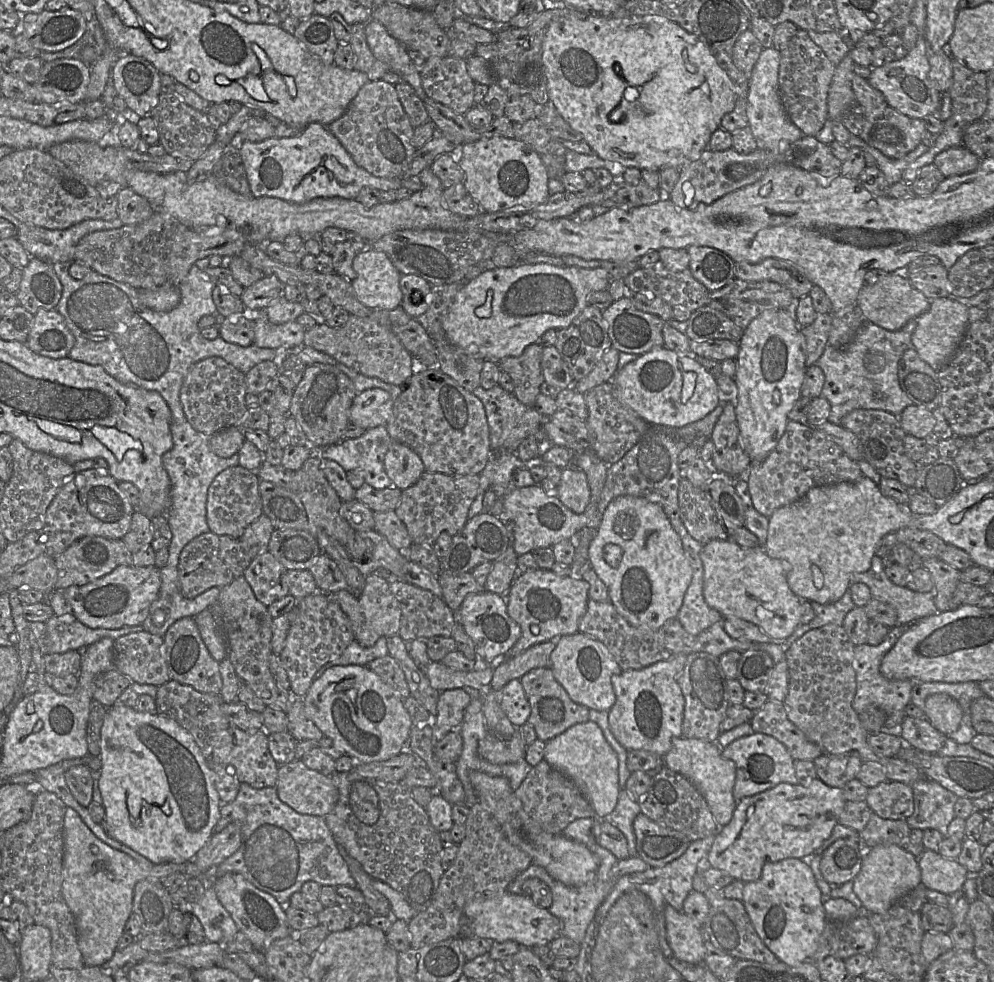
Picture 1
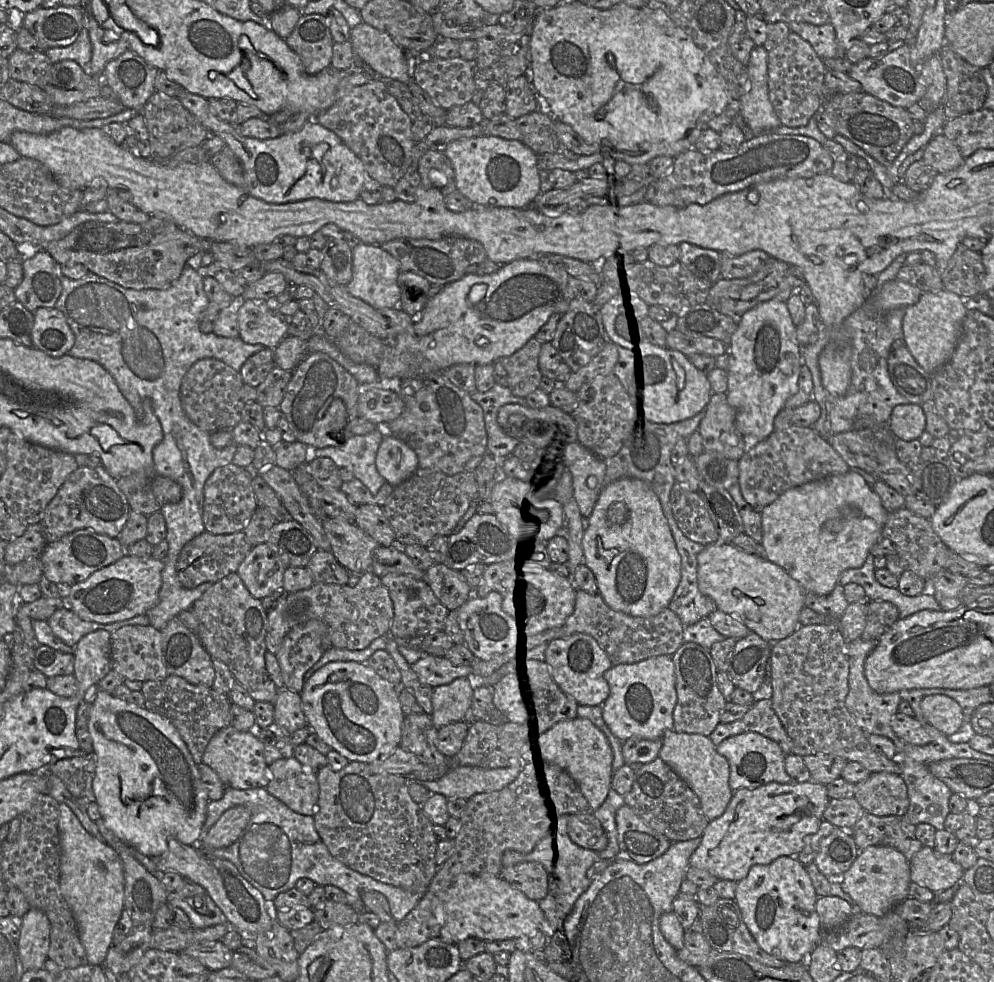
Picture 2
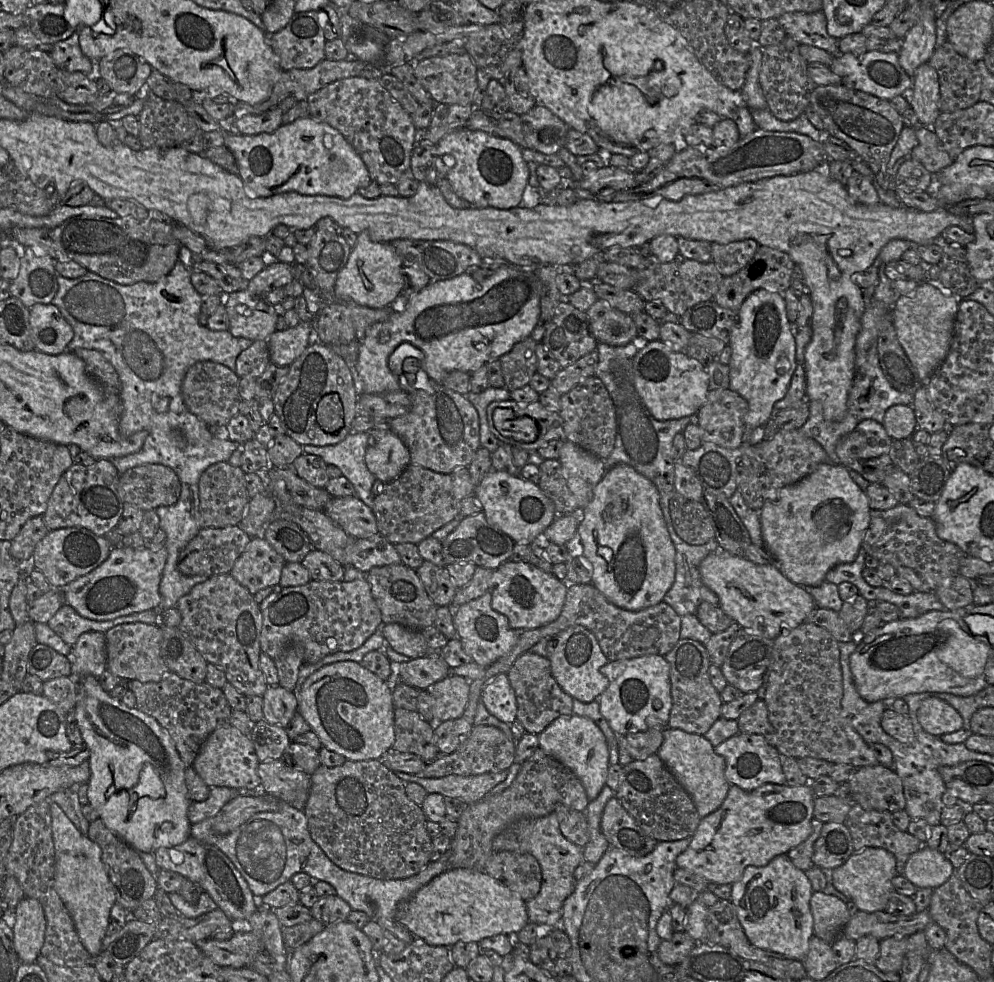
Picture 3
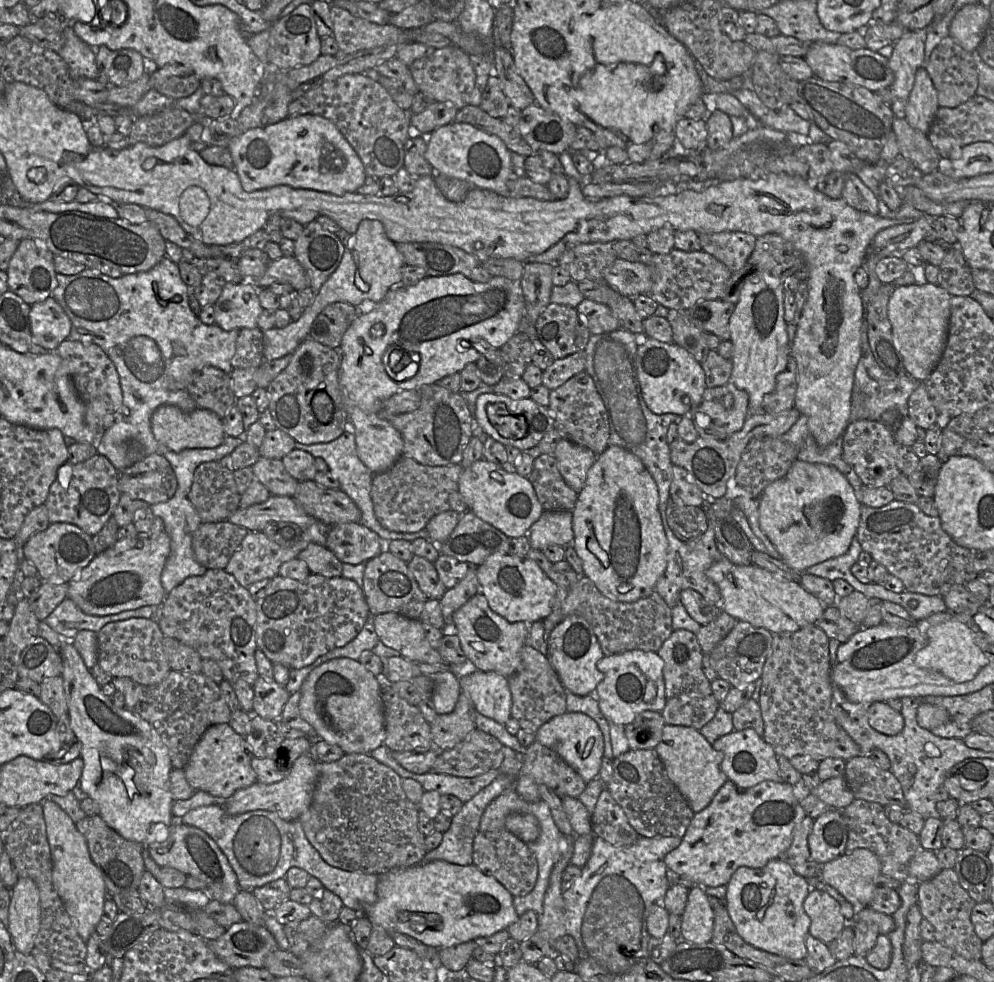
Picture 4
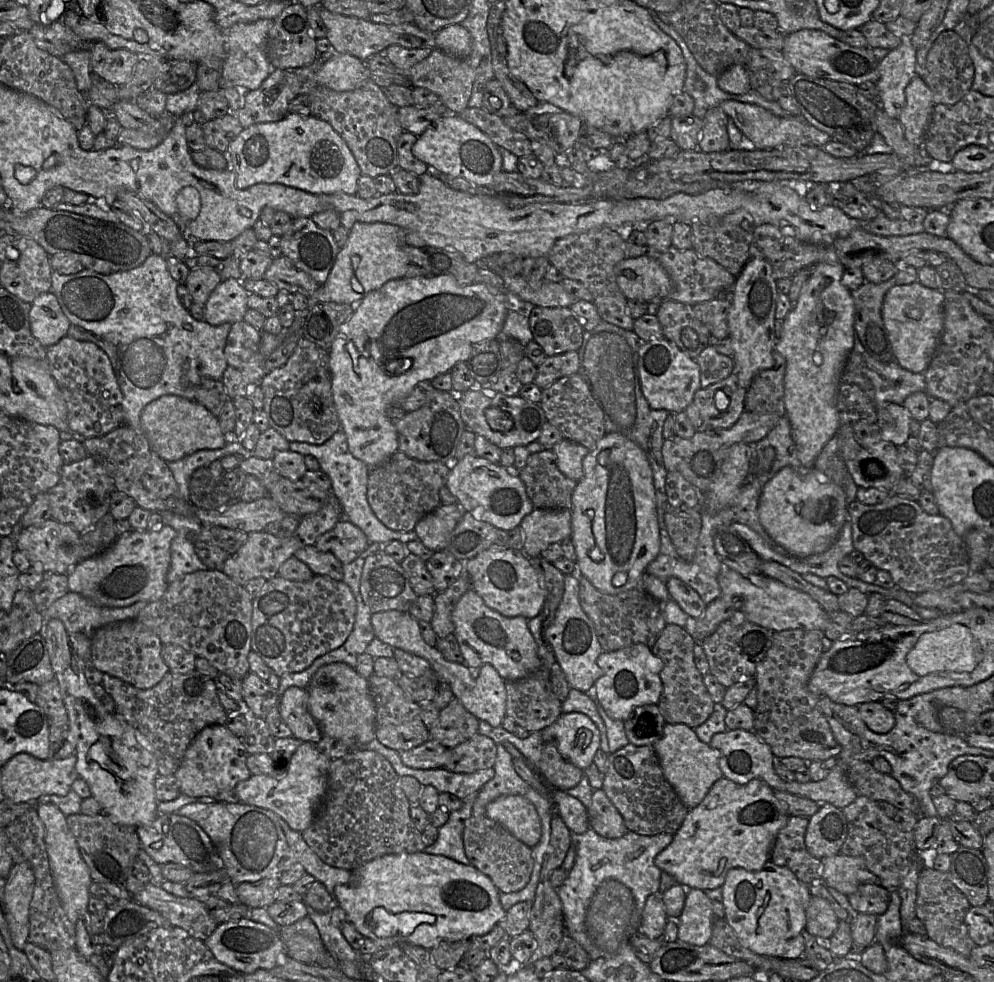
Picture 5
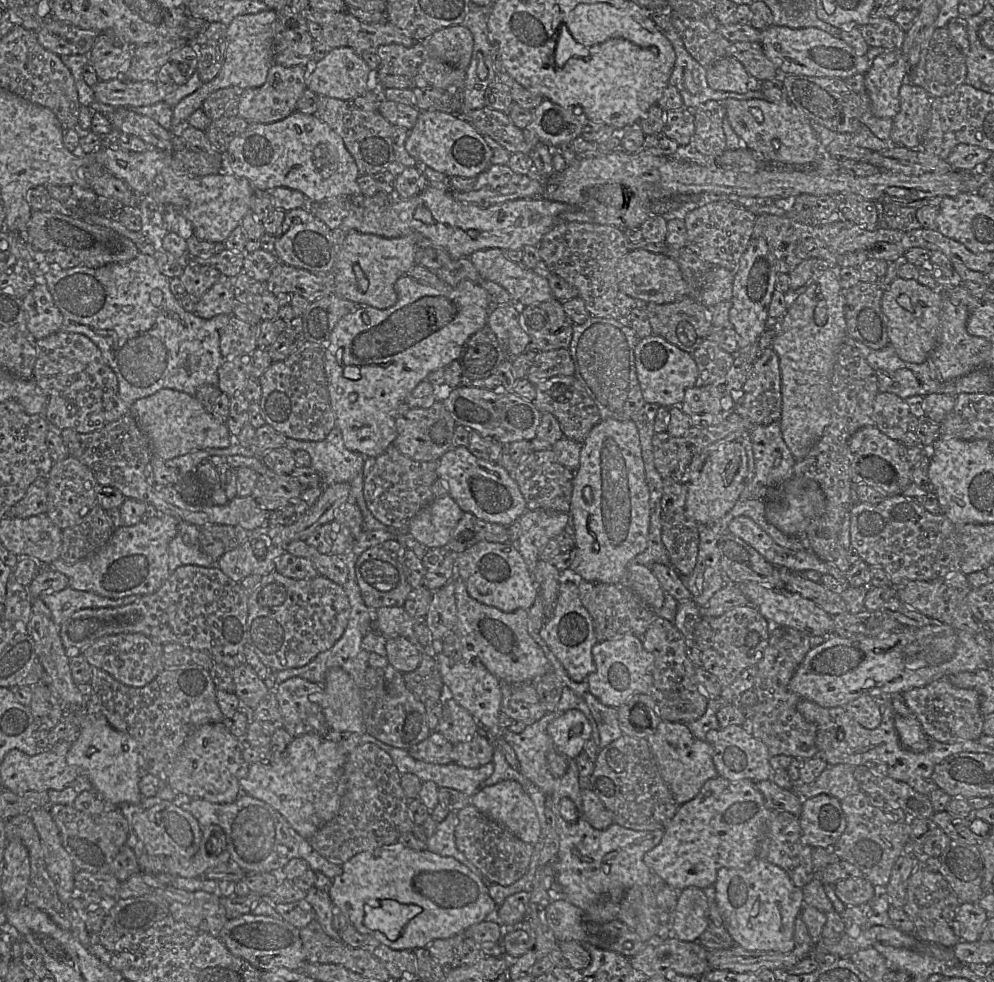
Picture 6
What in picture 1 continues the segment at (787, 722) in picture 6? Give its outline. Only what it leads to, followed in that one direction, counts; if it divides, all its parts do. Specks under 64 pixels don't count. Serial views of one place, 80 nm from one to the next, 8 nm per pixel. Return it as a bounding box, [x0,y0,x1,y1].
[783,624,923,786]

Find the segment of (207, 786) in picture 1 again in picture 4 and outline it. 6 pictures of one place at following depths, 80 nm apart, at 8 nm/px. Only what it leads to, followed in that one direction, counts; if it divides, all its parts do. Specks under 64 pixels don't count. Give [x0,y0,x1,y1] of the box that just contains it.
[59,641,176,847]

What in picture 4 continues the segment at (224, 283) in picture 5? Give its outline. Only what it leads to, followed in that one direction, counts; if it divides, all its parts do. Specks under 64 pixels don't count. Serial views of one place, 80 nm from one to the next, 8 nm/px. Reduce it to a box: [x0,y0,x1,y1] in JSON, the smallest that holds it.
[213,280,264,331]

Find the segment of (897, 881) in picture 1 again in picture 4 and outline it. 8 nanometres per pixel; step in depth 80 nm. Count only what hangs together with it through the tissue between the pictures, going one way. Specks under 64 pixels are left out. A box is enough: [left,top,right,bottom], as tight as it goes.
[821,848,882,907]

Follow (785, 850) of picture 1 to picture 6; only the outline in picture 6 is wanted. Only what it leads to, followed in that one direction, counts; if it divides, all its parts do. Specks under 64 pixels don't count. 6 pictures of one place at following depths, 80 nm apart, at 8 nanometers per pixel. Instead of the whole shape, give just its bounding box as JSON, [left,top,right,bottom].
[643,775,770,891]

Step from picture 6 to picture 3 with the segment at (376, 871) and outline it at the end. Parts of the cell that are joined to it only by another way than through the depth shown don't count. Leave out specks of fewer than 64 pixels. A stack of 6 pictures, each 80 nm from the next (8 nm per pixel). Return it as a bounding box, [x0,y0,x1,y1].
[397,869,529,948]

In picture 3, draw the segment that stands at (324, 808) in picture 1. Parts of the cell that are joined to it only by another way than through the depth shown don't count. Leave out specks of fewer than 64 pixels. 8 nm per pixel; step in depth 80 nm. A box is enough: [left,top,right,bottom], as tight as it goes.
[257,758,310,810]

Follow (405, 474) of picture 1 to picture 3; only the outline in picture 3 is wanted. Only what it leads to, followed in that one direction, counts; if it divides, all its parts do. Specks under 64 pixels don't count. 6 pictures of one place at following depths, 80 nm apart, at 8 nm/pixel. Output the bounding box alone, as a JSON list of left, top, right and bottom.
[365,422,410,483]

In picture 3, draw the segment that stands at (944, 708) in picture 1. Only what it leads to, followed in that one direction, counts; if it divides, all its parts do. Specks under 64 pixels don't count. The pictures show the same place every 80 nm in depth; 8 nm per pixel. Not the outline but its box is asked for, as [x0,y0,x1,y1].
[917,697,963,737]

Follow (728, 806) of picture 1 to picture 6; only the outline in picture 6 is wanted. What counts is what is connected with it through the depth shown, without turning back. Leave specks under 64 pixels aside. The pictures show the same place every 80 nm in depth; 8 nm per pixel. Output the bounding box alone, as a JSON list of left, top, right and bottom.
[646,720,718,805]

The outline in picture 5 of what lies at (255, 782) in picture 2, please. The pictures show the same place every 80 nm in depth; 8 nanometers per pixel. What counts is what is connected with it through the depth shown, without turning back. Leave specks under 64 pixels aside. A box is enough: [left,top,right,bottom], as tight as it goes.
[174,725,251,802]

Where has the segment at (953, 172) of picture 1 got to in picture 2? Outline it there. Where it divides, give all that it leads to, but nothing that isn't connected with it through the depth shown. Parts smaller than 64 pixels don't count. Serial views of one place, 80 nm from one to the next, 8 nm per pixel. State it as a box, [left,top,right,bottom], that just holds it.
[921,134,965,173]

